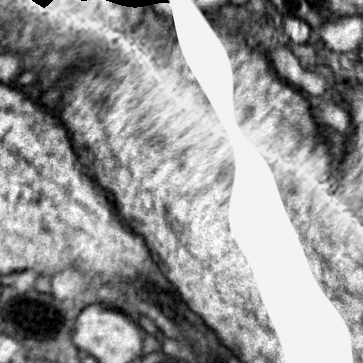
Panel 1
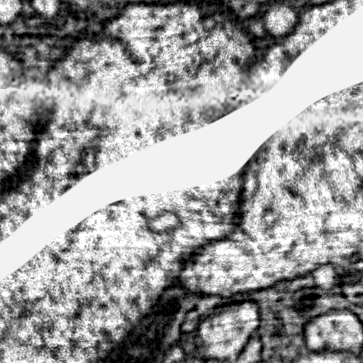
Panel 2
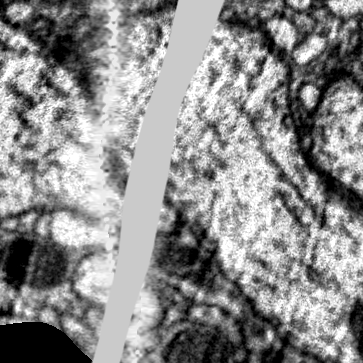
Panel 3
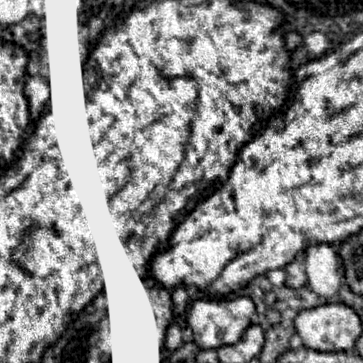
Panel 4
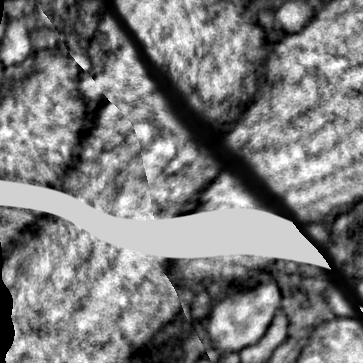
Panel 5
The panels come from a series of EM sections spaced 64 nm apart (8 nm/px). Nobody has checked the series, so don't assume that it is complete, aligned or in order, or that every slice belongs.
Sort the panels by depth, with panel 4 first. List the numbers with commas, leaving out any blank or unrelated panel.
4, 5, 2, 1, 3

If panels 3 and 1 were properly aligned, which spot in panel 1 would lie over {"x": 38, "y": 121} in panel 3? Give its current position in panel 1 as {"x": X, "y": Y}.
{"x": 38, "y": 178}

